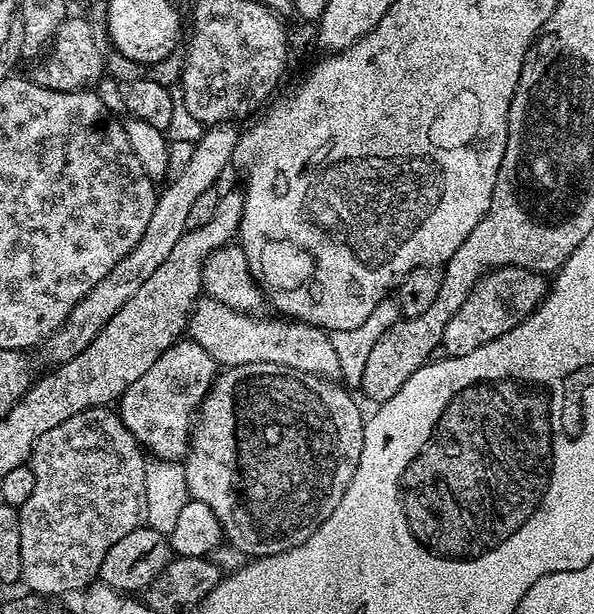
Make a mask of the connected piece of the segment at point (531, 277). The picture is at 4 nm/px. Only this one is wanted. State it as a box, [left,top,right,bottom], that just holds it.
[442,267,546,357]

